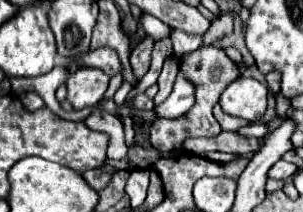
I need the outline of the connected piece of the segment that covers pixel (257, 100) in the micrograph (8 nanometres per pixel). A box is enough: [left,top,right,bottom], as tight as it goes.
[219,76,267,122]

